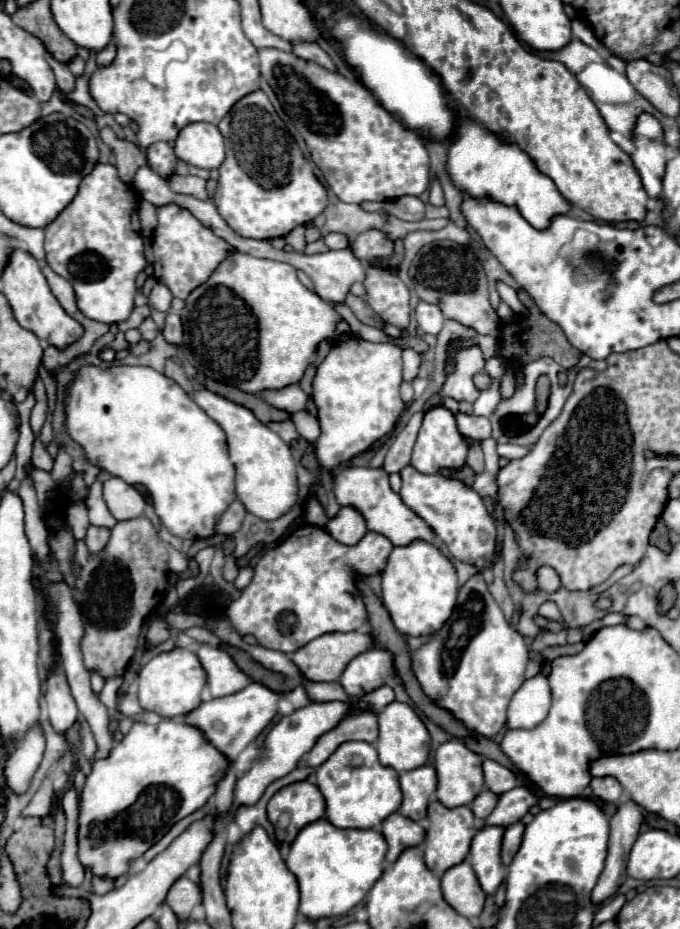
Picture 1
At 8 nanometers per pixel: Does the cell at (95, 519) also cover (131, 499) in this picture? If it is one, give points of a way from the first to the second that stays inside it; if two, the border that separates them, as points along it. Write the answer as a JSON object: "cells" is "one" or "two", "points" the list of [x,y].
{"cells":"two","points":[[102,479],[104,501],[106,502],[106,505],[108,506],[110,513],[113,515],[113,518],[116,519],[116,521],[118,521]]}

